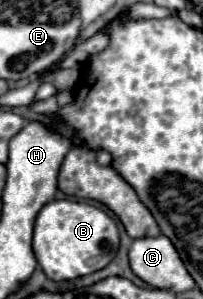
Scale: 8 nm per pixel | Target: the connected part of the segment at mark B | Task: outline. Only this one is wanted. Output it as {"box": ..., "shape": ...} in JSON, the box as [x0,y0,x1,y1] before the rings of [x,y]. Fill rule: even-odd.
{"box":[33,201,119,281],"shape":[[[49,201],[37,215],[33,251],[38,267],[53,281],[67,281],[103,269],[119,251],[119,231],[115,221],[90,203]]]}

